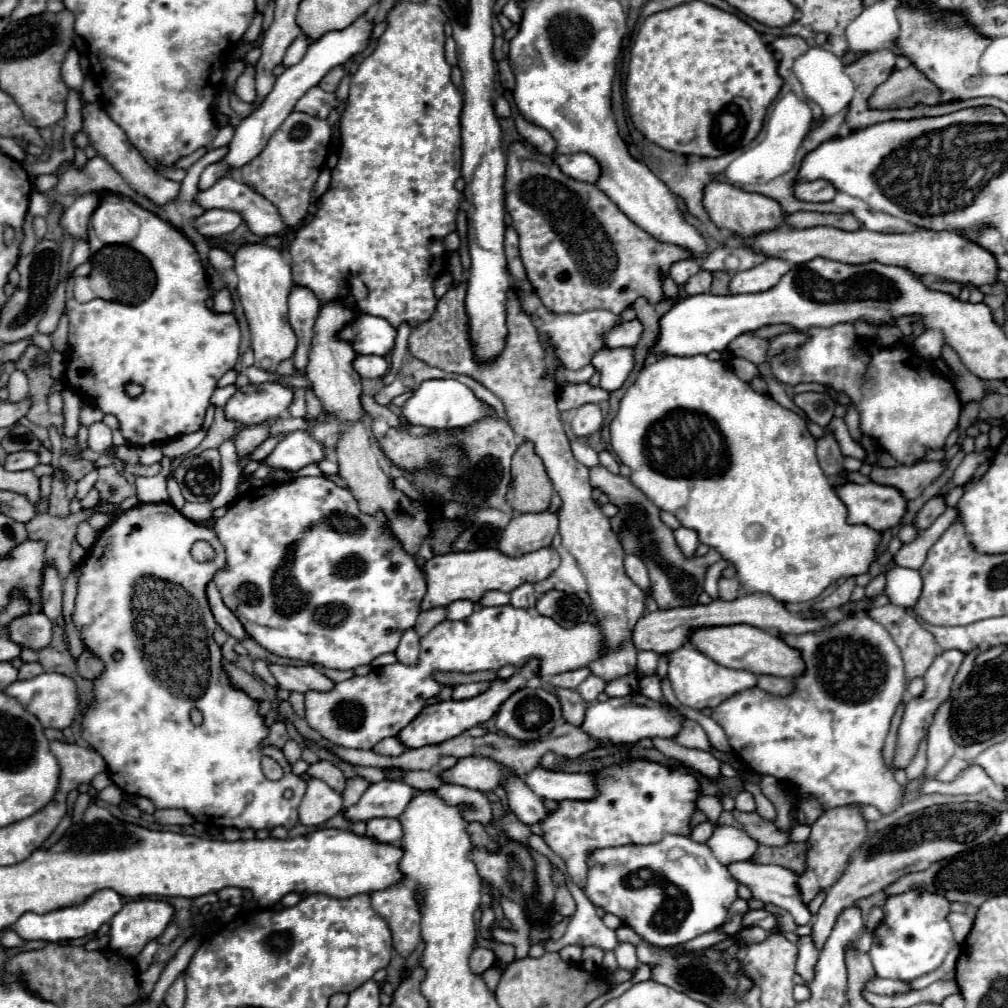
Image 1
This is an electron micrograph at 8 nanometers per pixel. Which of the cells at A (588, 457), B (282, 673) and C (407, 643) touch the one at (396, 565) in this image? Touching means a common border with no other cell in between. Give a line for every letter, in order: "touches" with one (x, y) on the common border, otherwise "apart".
A: apart
B: touches (316, 666)
C: touches (400, 638)

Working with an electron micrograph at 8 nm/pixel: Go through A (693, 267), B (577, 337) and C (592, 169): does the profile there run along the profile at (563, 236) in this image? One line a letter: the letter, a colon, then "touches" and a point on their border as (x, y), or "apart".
A: touches (675, 262)
B: touches (571, 313)
C: touches (569, 175)

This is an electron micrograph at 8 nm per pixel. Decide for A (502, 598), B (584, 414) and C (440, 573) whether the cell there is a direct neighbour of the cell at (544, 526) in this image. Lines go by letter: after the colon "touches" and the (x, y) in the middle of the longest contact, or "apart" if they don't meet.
A: apart
B: apart
C: touches (522, 555)

